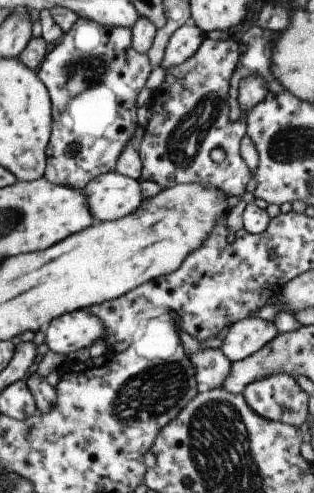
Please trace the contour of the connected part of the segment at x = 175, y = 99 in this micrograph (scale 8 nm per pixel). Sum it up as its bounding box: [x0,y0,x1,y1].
[138,38,267,196]

